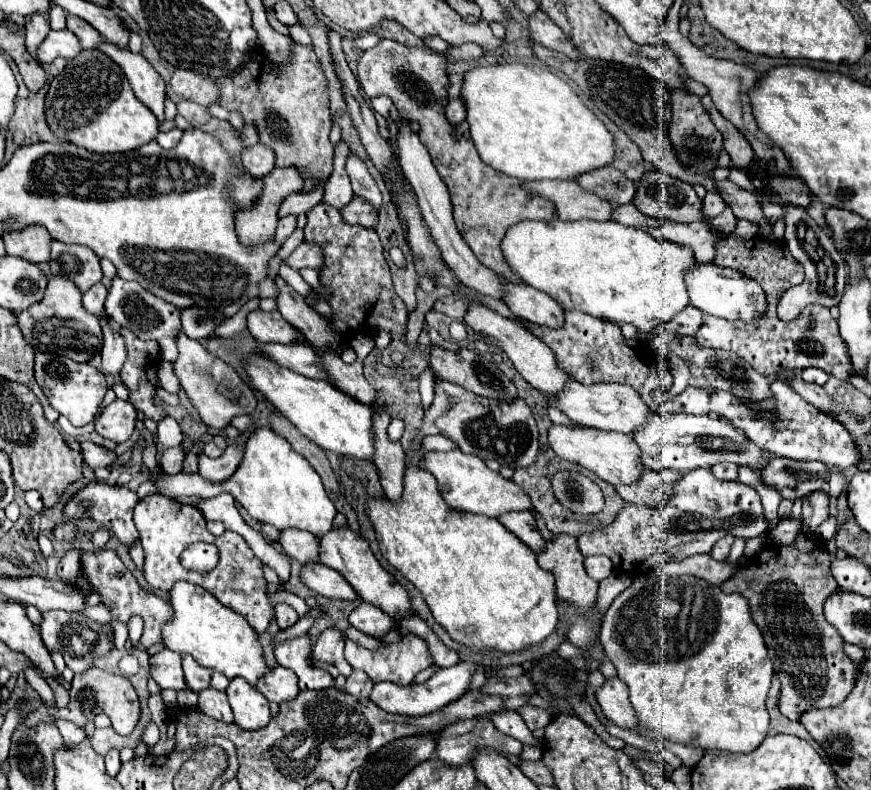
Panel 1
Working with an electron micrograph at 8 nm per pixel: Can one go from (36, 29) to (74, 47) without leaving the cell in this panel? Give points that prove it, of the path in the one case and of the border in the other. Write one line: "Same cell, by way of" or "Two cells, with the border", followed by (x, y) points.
Two cells, with the border (34, 54), (34, 52), (36, 52), (36, 50), (40, 47), (42, 40), (46, 39), (46, 36), (49, 34), (49, 31), (51, 30)

